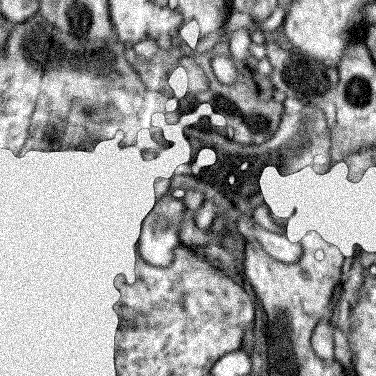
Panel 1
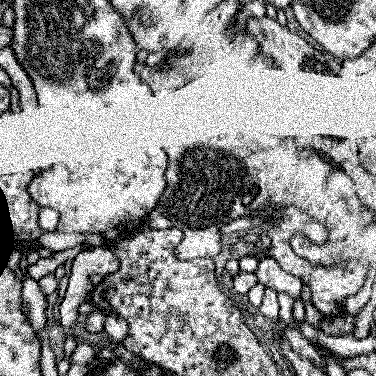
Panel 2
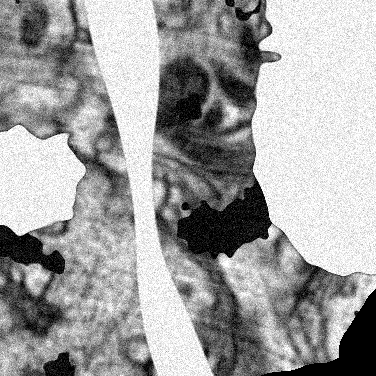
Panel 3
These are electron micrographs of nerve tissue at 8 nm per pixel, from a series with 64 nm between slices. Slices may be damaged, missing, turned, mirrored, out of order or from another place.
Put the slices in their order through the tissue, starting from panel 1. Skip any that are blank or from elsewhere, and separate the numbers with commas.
1, 3, 2

